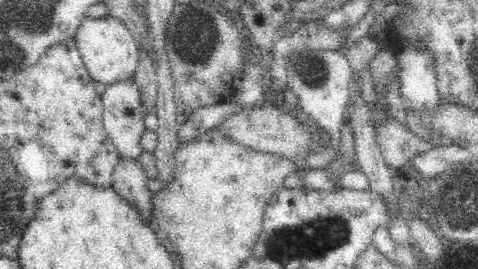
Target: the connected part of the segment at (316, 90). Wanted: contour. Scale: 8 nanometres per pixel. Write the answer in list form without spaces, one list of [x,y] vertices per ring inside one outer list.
[[[304,48],[304,50],[288,52],[284,56],[284,67],[286,67],[286,86],[297,95],[299,100],[299,114],[329,135],[328,148],[309,154],[305,161],[308,168],[324,168],[330,164],[330,161],[335,160],[339,150],[344,106],[349,99],[348,80],[352,76],[351,66],[347,58],[334,49]]]

